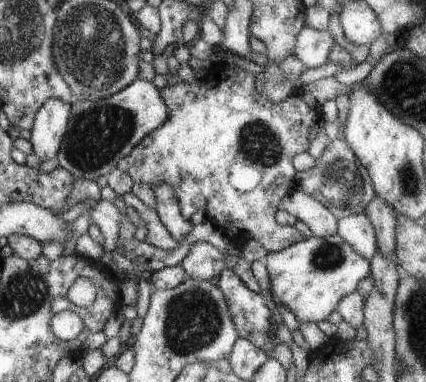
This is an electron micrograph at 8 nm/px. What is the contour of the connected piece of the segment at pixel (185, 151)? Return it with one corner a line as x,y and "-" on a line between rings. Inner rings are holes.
228,67
228,76
224,81
220,80
220,83
213,88
207,88
203,84
188,84
182,80
178,80
178,83
174,82
172,85
167,85
161,88
160,94
163,101
168,107
168,118
159,126
156,130
150,131
150,134
146,135
146,138
142,139
132,150
131,154
124,157
117,164
117,168
124,174
128,174
132,178
133,182
144,182
144,184
150,184
152,188
158,185
168,185
175,192
177,196
182,216
186,220
190,220
190,216
197,210
205,210
208,219
215,223
215,225
222,230
226,238
231,242
234,250
238,250
244,243
252,239
260,242
260,244
268,251
281,251
291,244
300,242
304,238
300,235
300,232
296,230
294,226
284,226
278,224
275,214
280,210
279,204
282,199
285,199
292,190
295,190
294,175
297,173
296,169
292,166
292,158
300,152
308,151
310,141
308,140
308,133
310,132
310,125
318,118
322,117
322,112
317,111
315,108
308,106
299,94
292,94
282,102
273,103
270,99
266,98
262,94
258,94
254,89
255,76
249,72
243,71
239,68

